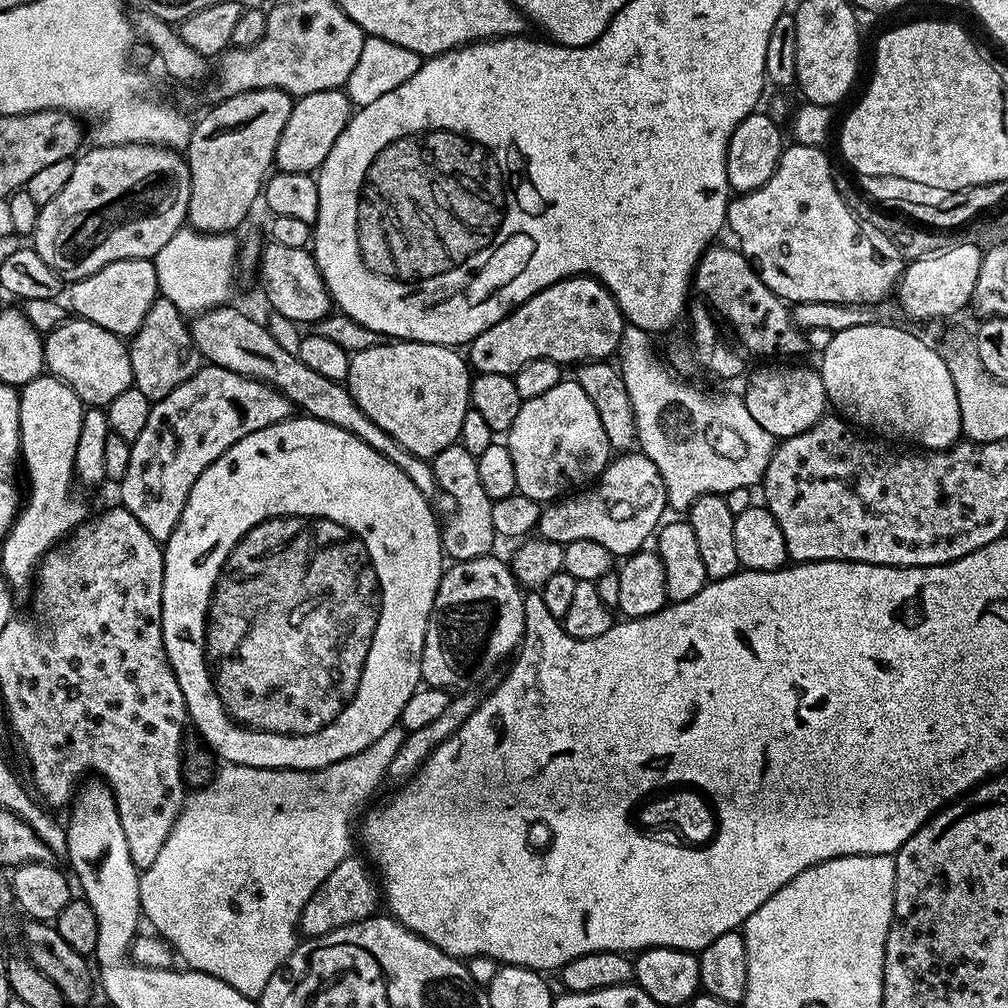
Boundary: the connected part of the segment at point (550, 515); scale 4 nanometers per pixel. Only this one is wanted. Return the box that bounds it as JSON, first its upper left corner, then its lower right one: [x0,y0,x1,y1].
[538,450,667,550]

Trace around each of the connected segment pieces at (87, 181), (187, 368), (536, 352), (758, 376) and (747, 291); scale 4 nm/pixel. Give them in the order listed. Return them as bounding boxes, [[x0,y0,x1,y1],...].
[[30,144,192,282],[127,298,202,402],[466,276,625,376],[742,362,829,438],[695,247,806,358]]

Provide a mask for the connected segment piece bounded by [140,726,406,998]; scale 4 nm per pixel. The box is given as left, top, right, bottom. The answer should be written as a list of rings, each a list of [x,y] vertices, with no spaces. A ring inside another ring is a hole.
[[[399,726],[391,728],[386,730],[386,734],[382,734],[382,738],[370,742],[370,746],[366,746],[366,750],[358,750],[358,754],[354,754],[350,758],[342,758],[330,766],[315,770],[251,768],[245,764],[228,764],[213,775],[209,784],[193,791],[185,799],[162,850],[158,850],[158,858],[154,858],[152,865],[140,872],[140,880],[172,880],[172,938],[168,943],[172,945],[177,957],[188,963],[185,965],[191,971],[210,974],[222,982],[226,982],[226,986],[234,986],[234,990],[238,990],[238,994],[243,996],[260,997],[262,990],[266,990],[266,982],[270,982],[272,975],[283,966],[286,958],[290,958],[290,954],[296,949],[300,915],[306,902],[310,902],[314,890],[318,890],[318,886],[322,882],[326,882],[329,874],[349,856],[351,848],[348,847],[352,844],[351,836],[354,836],[354,828],[351,828],[352,815],[355,814],[356,808],[367,800],[368,796],[375,794],[376,787],[380,783],[385,783],[390,762],[394,762],[394,754],[398,754],[405,735],[403,728]]]

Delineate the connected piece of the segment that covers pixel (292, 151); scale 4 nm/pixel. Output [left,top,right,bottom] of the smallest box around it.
[275,88,354,173]

